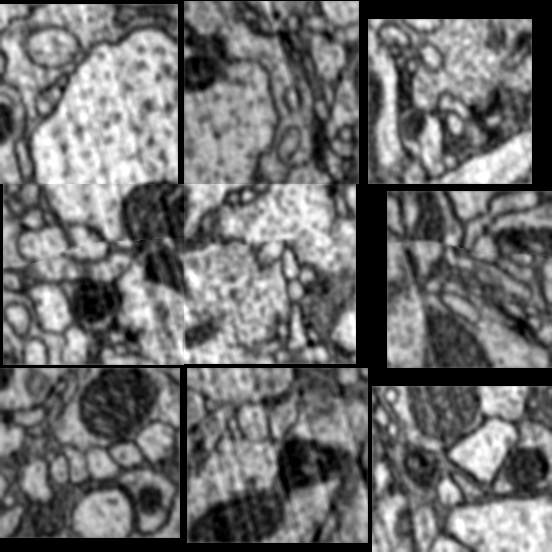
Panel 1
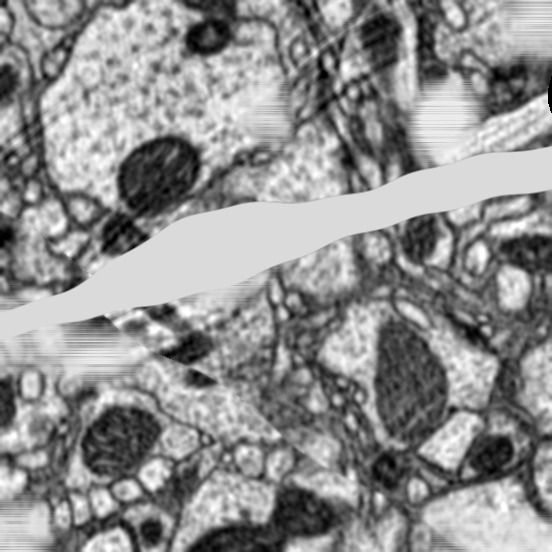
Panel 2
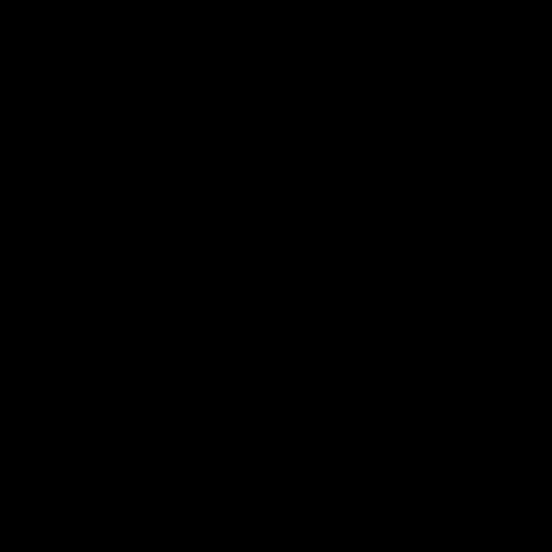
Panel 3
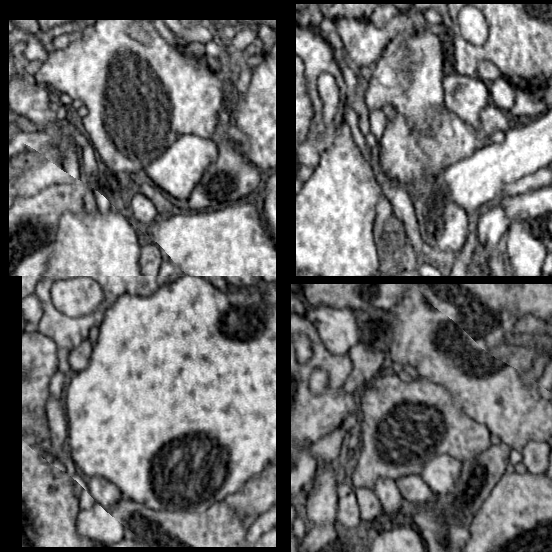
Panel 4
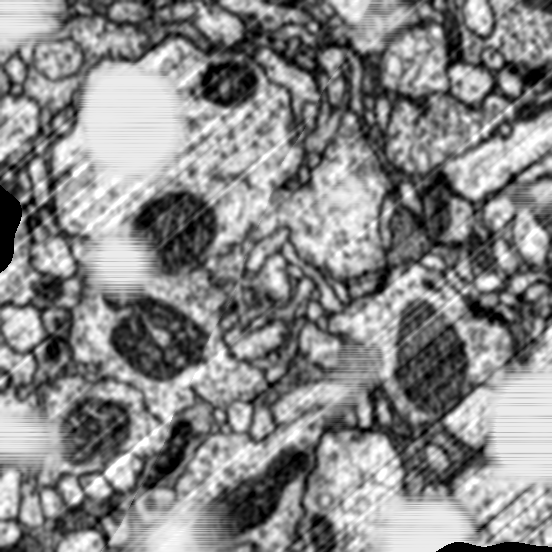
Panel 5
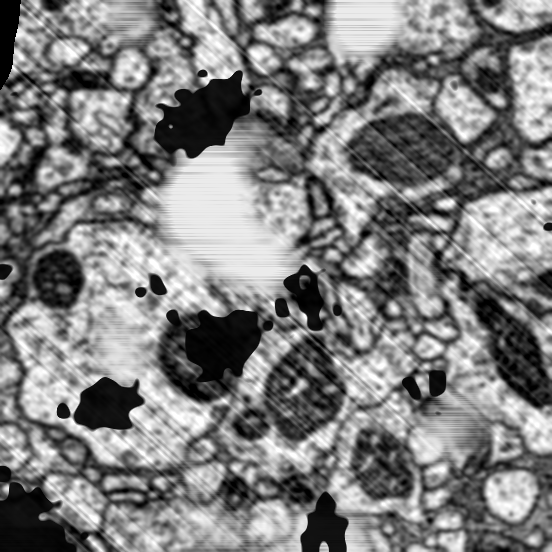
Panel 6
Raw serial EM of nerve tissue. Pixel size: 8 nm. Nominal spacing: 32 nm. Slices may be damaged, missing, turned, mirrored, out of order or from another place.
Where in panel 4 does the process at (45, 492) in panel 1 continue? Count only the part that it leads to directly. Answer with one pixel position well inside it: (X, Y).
(322, 506)

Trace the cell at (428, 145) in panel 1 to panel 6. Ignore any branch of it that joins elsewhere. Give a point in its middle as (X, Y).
(131, 68)

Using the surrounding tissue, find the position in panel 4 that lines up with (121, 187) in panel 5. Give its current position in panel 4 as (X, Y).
(138, 424)

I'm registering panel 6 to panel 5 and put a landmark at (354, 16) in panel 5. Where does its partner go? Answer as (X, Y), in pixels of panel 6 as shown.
(12, 148)

